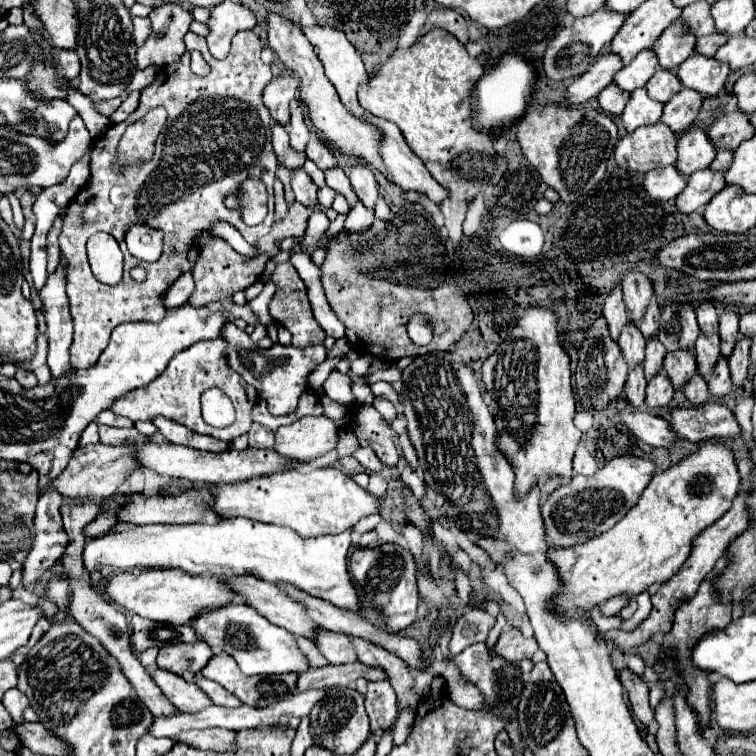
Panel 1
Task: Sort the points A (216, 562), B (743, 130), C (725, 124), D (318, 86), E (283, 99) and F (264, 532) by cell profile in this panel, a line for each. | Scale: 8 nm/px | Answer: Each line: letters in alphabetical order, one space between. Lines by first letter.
A F
B C
D
E

